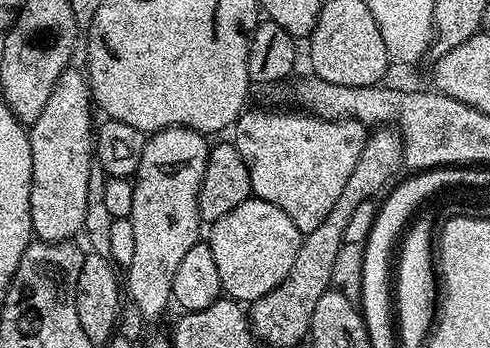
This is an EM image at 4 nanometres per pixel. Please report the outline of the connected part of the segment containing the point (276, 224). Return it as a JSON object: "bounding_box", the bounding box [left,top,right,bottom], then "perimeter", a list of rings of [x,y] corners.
{"bounding_box":[207,196,303,304],"perimeter":[[[252,196],[239,208],[231,208],[208,230],[207,241],[219,268],[222,291],[238,304],[252,304],[283,284],[291,264],[295,264],[295,252],[299,252],[303,237],[302,231],[291,224],[287,212]]]}

